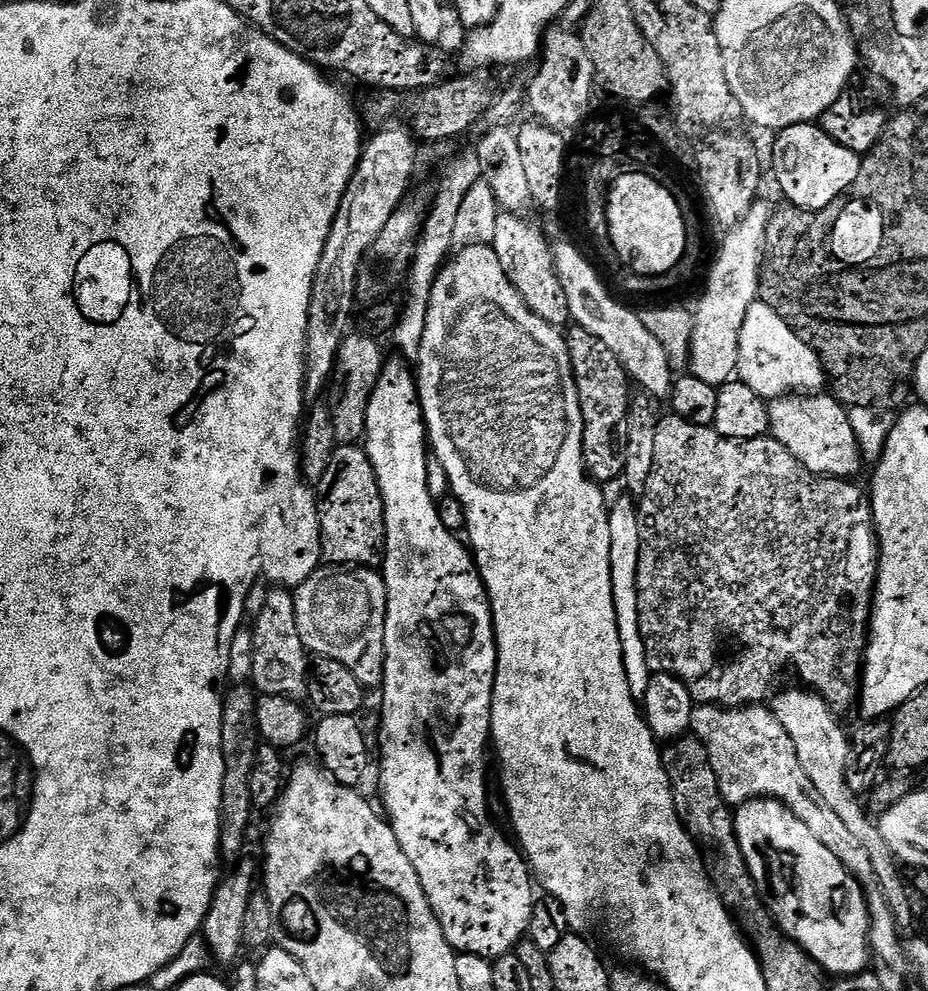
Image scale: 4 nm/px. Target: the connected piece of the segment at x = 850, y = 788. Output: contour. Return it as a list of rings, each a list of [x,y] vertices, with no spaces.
[[[801,689],[784,692],[780,697],[775,697],[777,700],[776,704],[774,703],[774,711],[778,722],[782,722],[782,726],[786,726],[786,734],[794,738],[799,761],[806,770],[816,795],[830,806],[830,810],[845,823],[848,831],[867,843],[873,843],[875,838],[880,836],[879,825],[864,812],[859,798],[856,797],[855,787],[848,781],[852,764],[849,735],[846,736],[837,718],[839,715],[823,696]]]

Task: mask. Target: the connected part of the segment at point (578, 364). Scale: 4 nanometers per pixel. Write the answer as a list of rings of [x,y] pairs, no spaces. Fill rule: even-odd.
[[[573,325],[567,341],[580,391],[580,409],[584,415],[584,462],[594,480],[607,484],[621,477],[628,461],[626,449],[634,399],[634,392],[628,389],[630,377],[620,359],[609,355],[603,342],[585,328]]]

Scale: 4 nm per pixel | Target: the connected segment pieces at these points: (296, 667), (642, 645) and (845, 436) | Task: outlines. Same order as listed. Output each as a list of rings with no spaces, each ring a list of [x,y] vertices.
[[[283,586],[271,590],[273,592],[264,600],[264,609],[256,620],[256,633],[252,636],[251,683],[265,696],[300,698],[308,684],[310,688],[310,653],[299,633],[293,593]]]
[[[628,498],[613,503],[609,513],[611,522],[611,558],[612,584],[615,587],[616,613],[619,616],[619,632],[623,642],[624,665],[627,668],[628,681],[634,690],[644,690],[650,683],[650,656],[647,642],[641,632],[640,606],[638,596],[638,572],[641,560],[641,542],[643,540],[642,520],[633,502]]]
[[[785,394],[769,403],[771,439],[777,440],[806,470],[816,476],[856,478],[860,472],[860,442],[850,424],[848,408],[835,395]]]

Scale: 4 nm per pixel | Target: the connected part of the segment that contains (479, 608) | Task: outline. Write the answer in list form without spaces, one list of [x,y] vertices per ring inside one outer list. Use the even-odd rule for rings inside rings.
[[[397,358],[398,360],[392,360],[383,365],[383,374],[377,384],[373,395],[370,397],[370,404],[368,407],[367,416],[364,423],[364,434],[362,440],[362,447],[367,452],[370,462],[374,466],[374,472],[379,480],[380,489],[383,492],[384,505],[385,505],[385,516],[387,518],[387,542],[385,544],[384,558],[382,561],[382,575],[384,577],[385,588],[388,590],[388,614],[386,616],[385,626],[385,644],[386,644],[386,660],[384,664],[384,681],[382,683],[382,691],[384,690],[384,765],[379,765],[378,768],[378,780],[380,776],[380,788],[384,791],[384,808],[383,811],[386,813],[387,819],[390,821],[393,830],[396,831],[396,837],[398,842],[402,846],[402,850],[412,860],[414,870],[418,870],[418,876],[424,887],[424,893],[428,895],[428,901],[432,903],[432,908],[436,911],[437,918],[440,919],[440,924],[444,928],[446,938],[452,943],[453,948],[456,949],[457,953],[467,954],[470,956],[482,956],[486,960],[497,961],[501,956],[509,955],[515,949],[516,945],[521,940],[525,939],[529,935],[532,926],[532,911],[536,909],[536,901],[538,899],[537,893],[532,893],[532,884],[534,888],[534,876],[530,871],[530,865],[522,855],[521,849],[517,847],[515,843],[512,844],[507,840],[506,837],[500,833],[500,828],[495,824],[494,821],[488,817],[488,752],[490,756],[490,741],[492,738],[492,699],[494,698],[494,686],[496,685],[496,626],[492,621],[492,606],[488,602],[488,592],[484,588],[484,580],[480,577],[480,569],[476,566],[473,553],[470,551],[469,545],[465,543],[457,533],[450,531],[446,525],[442,522],[440,517],[441,505],[436,504],[436,500],[432,497],[432,488],[428,485],[428,460],[430,464],[430,445],[428,443],[428,425],[424,423],[424,405],[422,403],[422,392],[418,387],[418,380],[412,377],[412,372],[407,363],[403,359]]]

